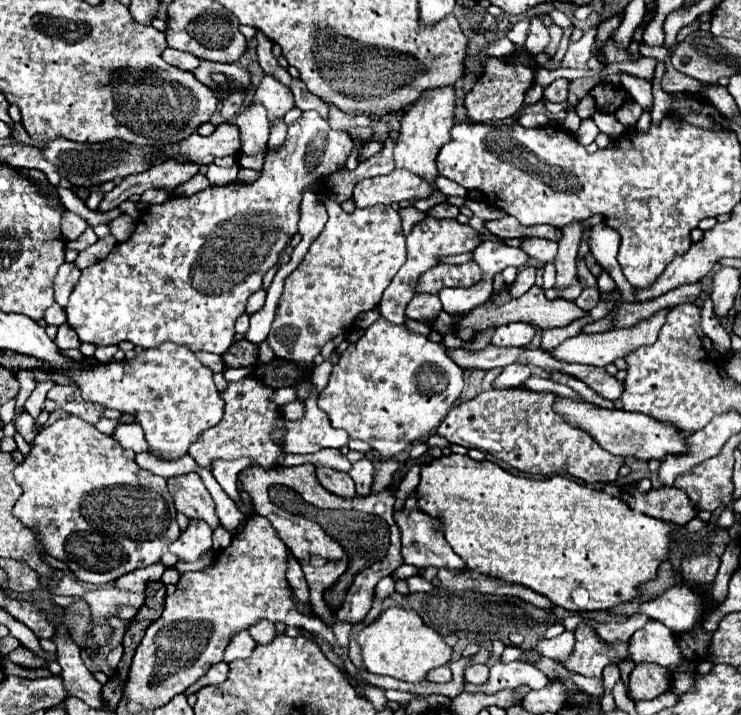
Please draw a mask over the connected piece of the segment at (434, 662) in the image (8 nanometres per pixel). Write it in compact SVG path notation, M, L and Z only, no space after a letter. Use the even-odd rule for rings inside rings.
M404 608L384 610L376 622L362 628L362 632L358 634L358 644L362 648L364 666L368 672L392 676L404 682L424 682L426 674L432 668L446 666L452 660L454 652L436 630L422 622L422 618L414 610Z

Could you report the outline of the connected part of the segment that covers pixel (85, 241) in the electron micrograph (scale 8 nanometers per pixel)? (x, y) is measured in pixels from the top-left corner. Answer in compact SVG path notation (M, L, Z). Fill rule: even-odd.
M86 228L84 234L80 234L74 242L66 242L66 248L76 250L76 252L82 252L82 250L86 250L88 246L92 246L96 240L98 240L98 238L96 238L94 230L92 230L92 228Z

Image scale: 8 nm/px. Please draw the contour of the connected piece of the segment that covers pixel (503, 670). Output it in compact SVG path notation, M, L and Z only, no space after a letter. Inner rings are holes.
M496 662L490 668L490 680L484 686L474 686L466 684L466 692L498 692L502 688L518 688L518 686L528 686L530 690L540 690L546 686L550 680L546 674L536 670L532 664L522 664L522 662L510 662L502 664Z

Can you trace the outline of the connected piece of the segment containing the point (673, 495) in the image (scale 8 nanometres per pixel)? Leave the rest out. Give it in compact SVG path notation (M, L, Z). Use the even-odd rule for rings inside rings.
M674 486L652 488L646 494L628 494L622 490L620 498L630 508L634 508L646 516L674 522L678 526L684 526L686 522L690 522L692 518L698 516L698 510L694 510L694 506L690 506L688 494L682 494L682 490L678 490Z

